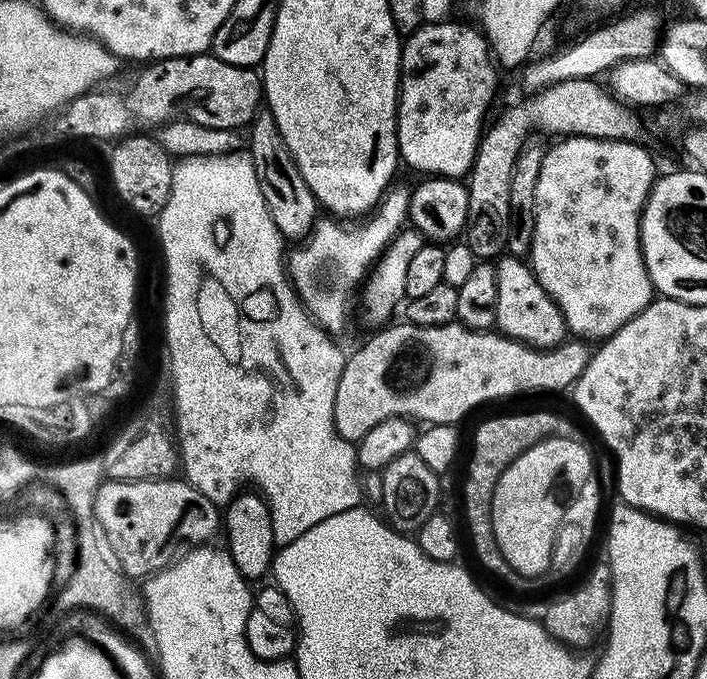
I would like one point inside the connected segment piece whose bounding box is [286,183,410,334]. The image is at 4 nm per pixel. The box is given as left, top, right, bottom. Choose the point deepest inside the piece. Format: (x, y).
(327, 270)

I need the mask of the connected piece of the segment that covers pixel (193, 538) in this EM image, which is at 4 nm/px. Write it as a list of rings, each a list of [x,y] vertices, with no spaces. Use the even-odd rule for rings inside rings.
[[[169,478],[167,480],[109,480],[105,479],[95,490],[93,498],[93,517],[98,525],[99,531],[102,533],[103,539],[106,541],[107,547],[110,549],[111,555],[118,561],[118,567],[125,576],[129,578],[147,578],[173,563],[185,550],[191,550],[197,546],[207,545],[222,528],[222,512],[214,502],[210,502],[210,498],[206,498],[206,494],[198,494],[198,490],[194,490],[194,486],[183,478]]]

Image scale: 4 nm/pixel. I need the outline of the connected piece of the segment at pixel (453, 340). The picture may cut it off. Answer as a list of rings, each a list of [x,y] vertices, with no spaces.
[[[407,322],[389,323],[387,326],[381,327],[356,353],[349,355],[344,361],[344,369],[342,370],[342,378],[338,378],[338,394],[334,394],[334,426],[336,432],[344,440],[359,442],[365,434],[370,430],[374,430],[374,426],[378,426],[378,422],[386,422],[386,418],[398,418],[403,416],[404,419],[413,422],[419,422],[421,425],[429,424],[454,424],[459,425],[460,419],[467,412],[475,410],[479,404],[484,404],[487,400],[500,400],[503,396],[516,396],[519,392],[556,392],[559,388],[571,389],[575,385],[576,379],[582,374],[582,370],[588,365],[588,357],[590,348],[587,343],[581,342],[579,339],[572,338],[567,342],[560,344],[557,348],[530,348],[522,340],[512,340],[508,336],[501,334],[496,330],[480,332],[477,328],[467,328],[465,324],[453,322],[446,326],[414,326]]]

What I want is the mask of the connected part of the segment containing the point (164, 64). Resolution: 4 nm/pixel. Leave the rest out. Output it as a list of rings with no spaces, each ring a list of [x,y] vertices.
[[[211,54],[175,56],[169,60],[157,60],[141,68],[144,69],[137,74],[136,80],[130,81],[129,84],[109,83],[91,92],[84,92],[78,98],[74,98],[72,103],[64,105],[62,111],[55,117],[57,130],[73,132],[84,140],[112,142],[137,130],[152,130],[148,128],[155,129],[157,126],[167,125],[177,118],[188,120],[191,124],[197,124],[203,128],[236,130],[232,128],[242,127],[243,129],[251,125],[261,111],[264,85],[261,73],[256,68],[230,66],[230,62],[222,62],[222,58]]]

